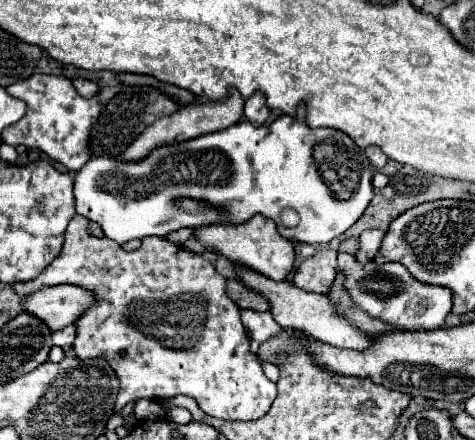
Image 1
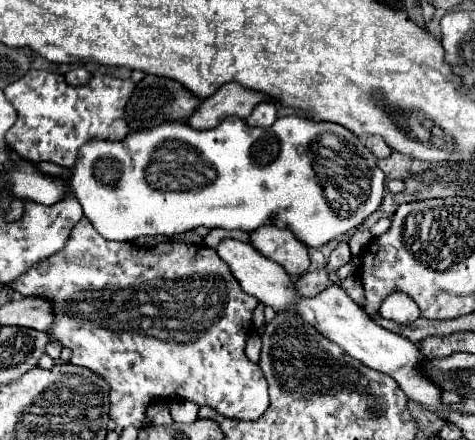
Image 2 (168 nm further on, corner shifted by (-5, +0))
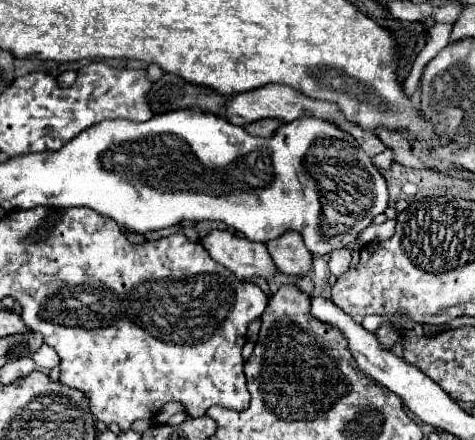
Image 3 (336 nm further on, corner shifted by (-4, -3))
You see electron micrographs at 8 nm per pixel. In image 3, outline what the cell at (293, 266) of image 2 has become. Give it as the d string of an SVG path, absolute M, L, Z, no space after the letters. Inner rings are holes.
M286 232L284 236L270 240L266 248L278 270L286 276L306 276L306 272L312 268L312 254L304 246L298 232Z

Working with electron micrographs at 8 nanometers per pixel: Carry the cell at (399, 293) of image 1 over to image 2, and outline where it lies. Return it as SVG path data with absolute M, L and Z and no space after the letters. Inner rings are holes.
M391 293L383 301L379 315L395 323L413 323L419 317L419 309L411 297L405 297L405 293Z

